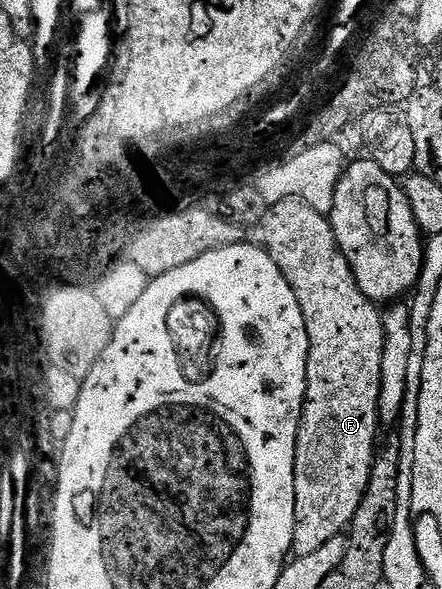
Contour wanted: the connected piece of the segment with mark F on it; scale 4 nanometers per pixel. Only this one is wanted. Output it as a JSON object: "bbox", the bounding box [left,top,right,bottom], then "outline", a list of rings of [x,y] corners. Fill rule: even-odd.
{"bbox":[259,197,384,557],"outline":[[[288,197],[268,206],[259,228],[264,232],[264,248],[272,256],[274,263],[278,263],[282,275],[286,275],[302,307],[310,339],[308,386],[294,461],[296,526],[292,544],[292,553],[296,557],[305,557],[318,551],[318,547],[325,543],[330,543],[330,539],[341,536],[351,526],[362,503],[362,495],[370,483],[372,465],[376,462],[378,452],[376,432],[381,432],[382,429],[378,395],[382,379],[384,318],[377,302],[370,300],[360,290],[354,271],[332,230],[332,222],[325,214],[314,211],[314,207],[304,201]]]}

